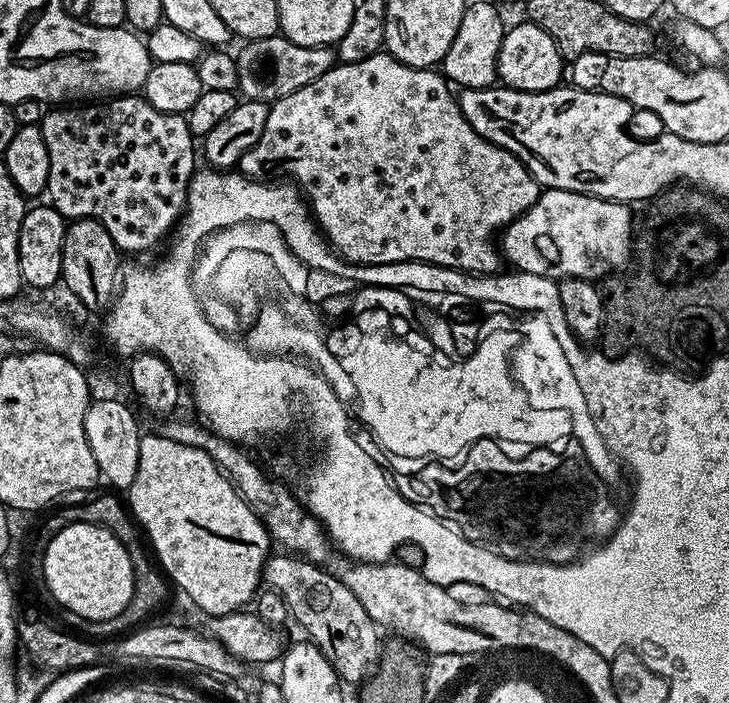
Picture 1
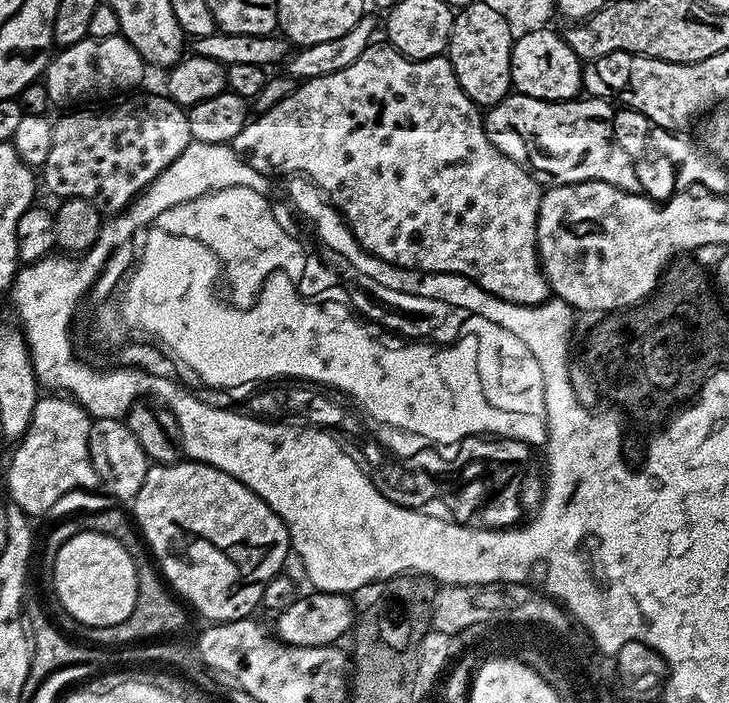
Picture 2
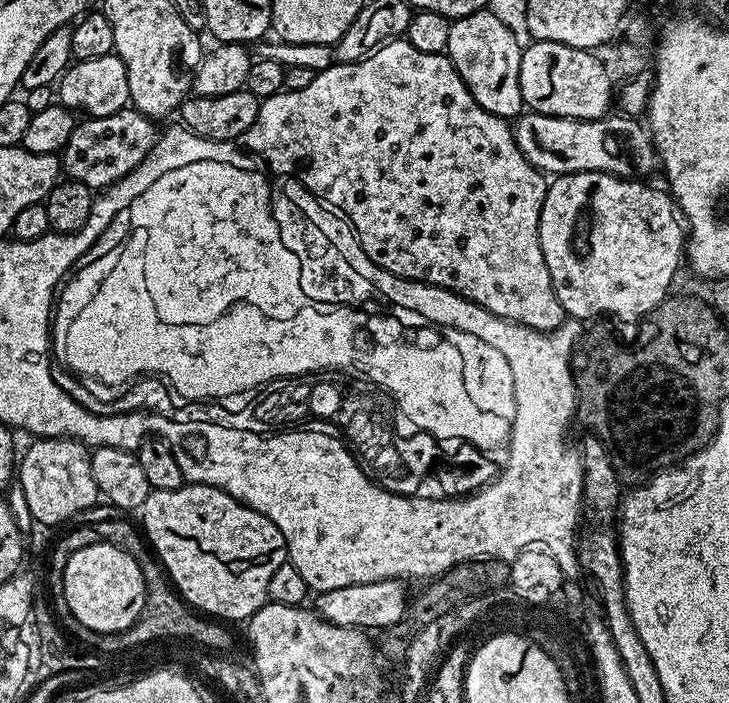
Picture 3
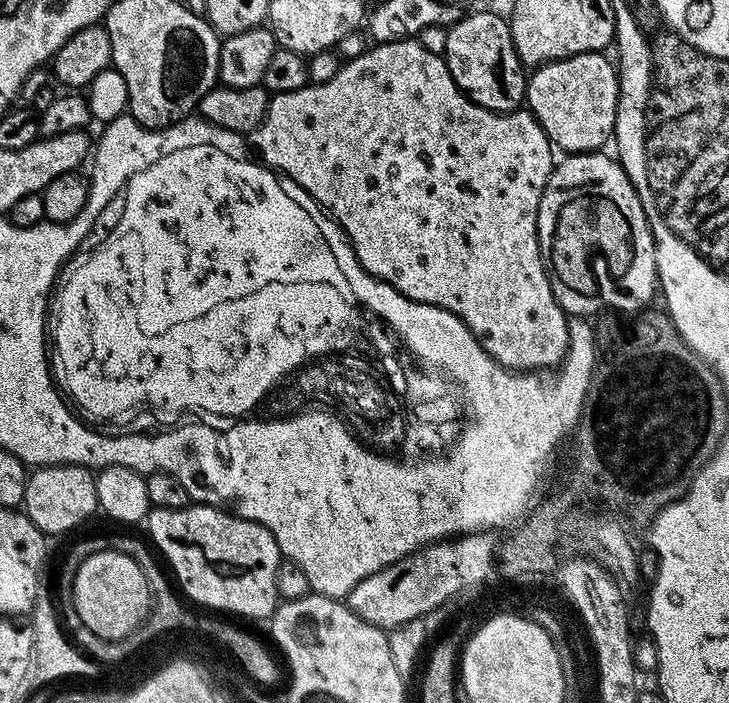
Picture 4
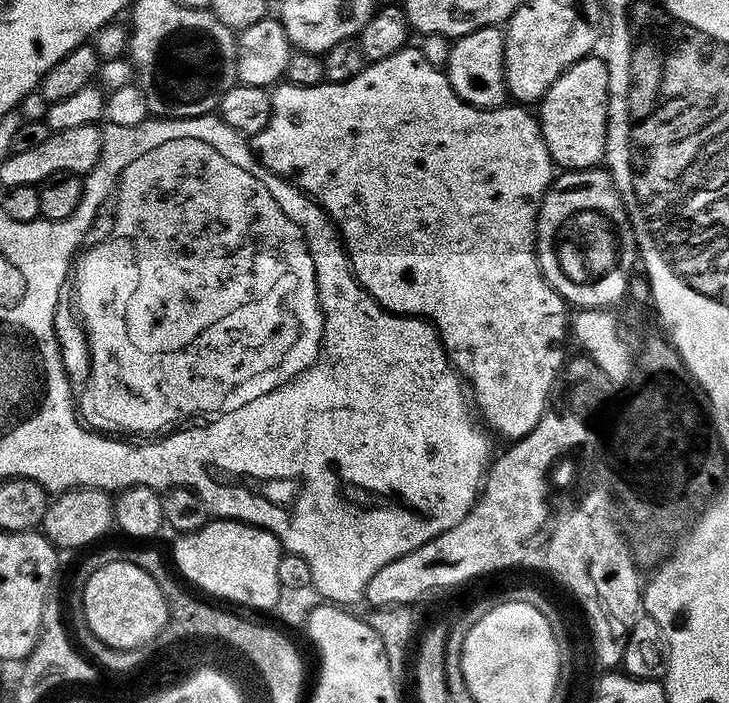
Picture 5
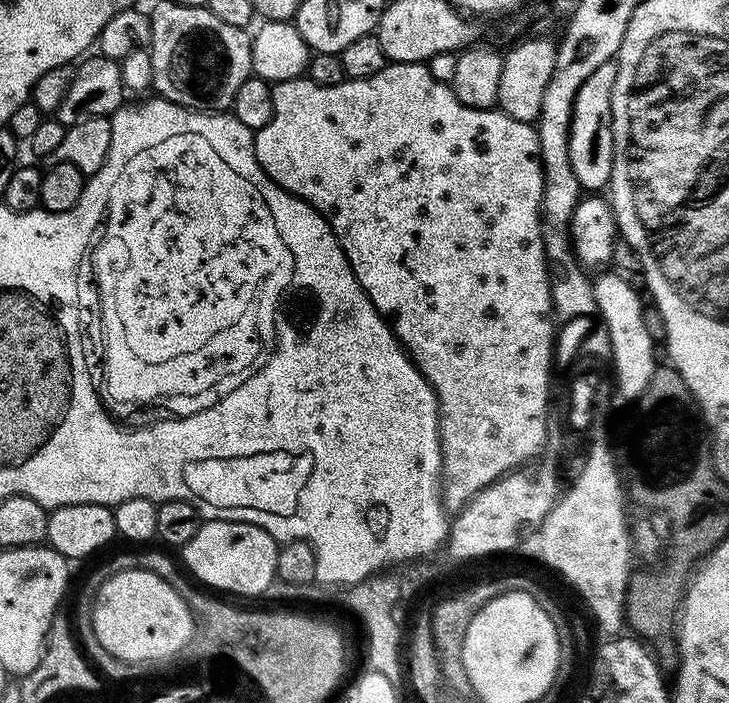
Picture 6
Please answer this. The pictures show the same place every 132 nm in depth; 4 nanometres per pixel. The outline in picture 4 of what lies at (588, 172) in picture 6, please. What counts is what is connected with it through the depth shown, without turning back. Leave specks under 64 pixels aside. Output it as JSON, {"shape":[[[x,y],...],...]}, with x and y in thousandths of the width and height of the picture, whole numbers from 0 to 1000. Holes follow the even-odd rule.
{"shape":[[[800,74],[791,80],[779,80],[775,85],[756,85],[753,91],[742,91],[723,110],[722,114],[722,154],[734,165],[735,171],[743,179],[743,185],[750,191],[753,199],[764,212],[770,211],[770,218],[789,219],[791,216],[816,216],[830,209],[829,203],[841,198],[845,185],[845,152],[850,144],[850,110],[844,90],[833,85],[829,74]]]}

